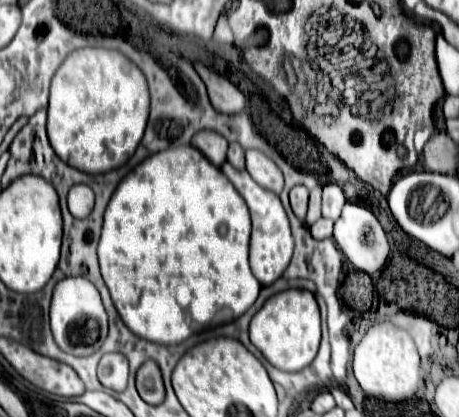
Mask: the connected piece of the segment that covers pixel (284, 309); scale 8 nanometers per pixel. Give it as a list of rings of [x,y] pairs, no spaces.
[[[287,289],[265,301],[249,325],[251,343],[281,371],[301,371],[317,355],[321,341],[321,319],[315,295],[305,289]]]

